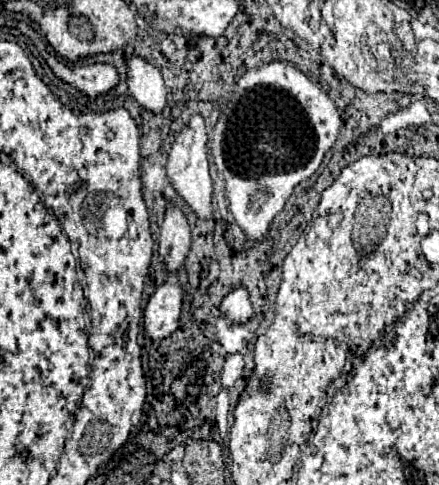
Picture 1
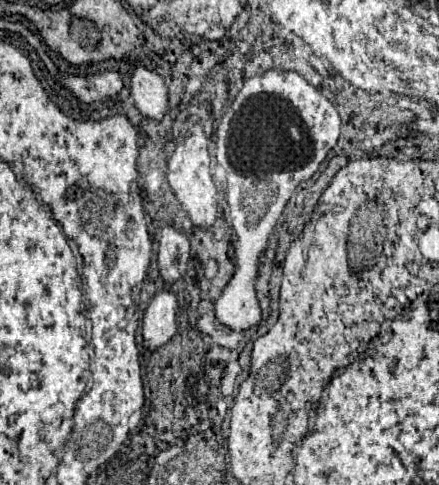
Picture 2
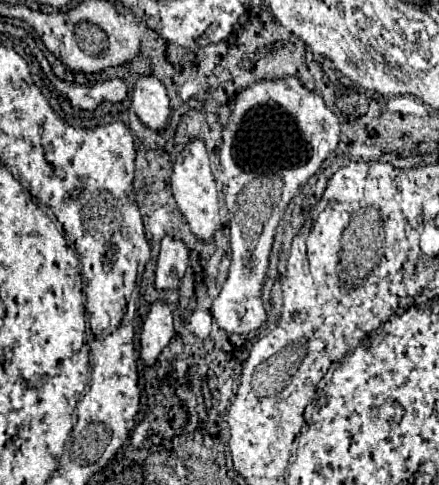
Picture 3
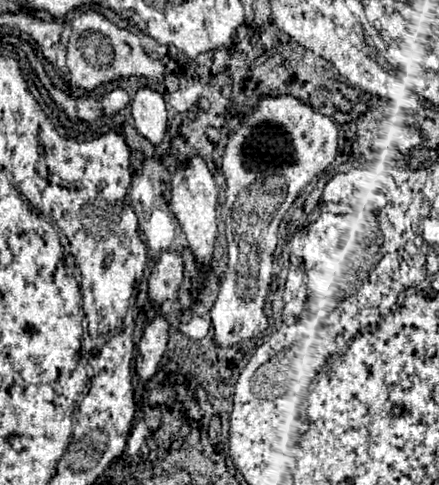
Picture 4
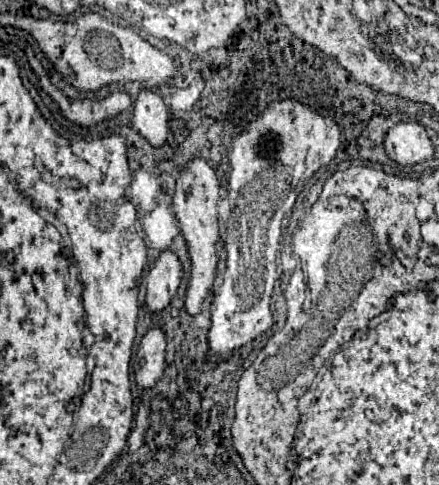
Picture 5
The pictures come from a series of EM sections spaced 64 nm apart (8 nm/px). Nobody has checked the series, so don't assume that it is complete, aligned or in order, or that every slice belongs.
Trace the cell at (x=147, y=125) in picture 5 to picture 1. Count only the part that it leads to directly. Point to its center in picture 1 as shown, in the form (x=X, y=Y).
(x=145, y=82)

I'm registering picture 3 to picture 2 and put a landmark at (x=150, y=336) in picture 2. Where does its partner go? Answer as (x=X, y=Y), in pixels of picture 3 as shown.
(x=150, y=336)

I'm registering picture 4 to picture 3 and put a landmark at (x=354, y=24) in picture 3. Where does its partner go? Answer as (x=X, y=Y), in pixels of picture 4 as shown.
(x=353, y=28)

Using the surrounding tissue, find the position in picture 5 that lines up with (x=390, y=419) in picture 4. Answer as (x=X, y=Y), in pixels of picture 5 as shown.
(x=389, y=423)

